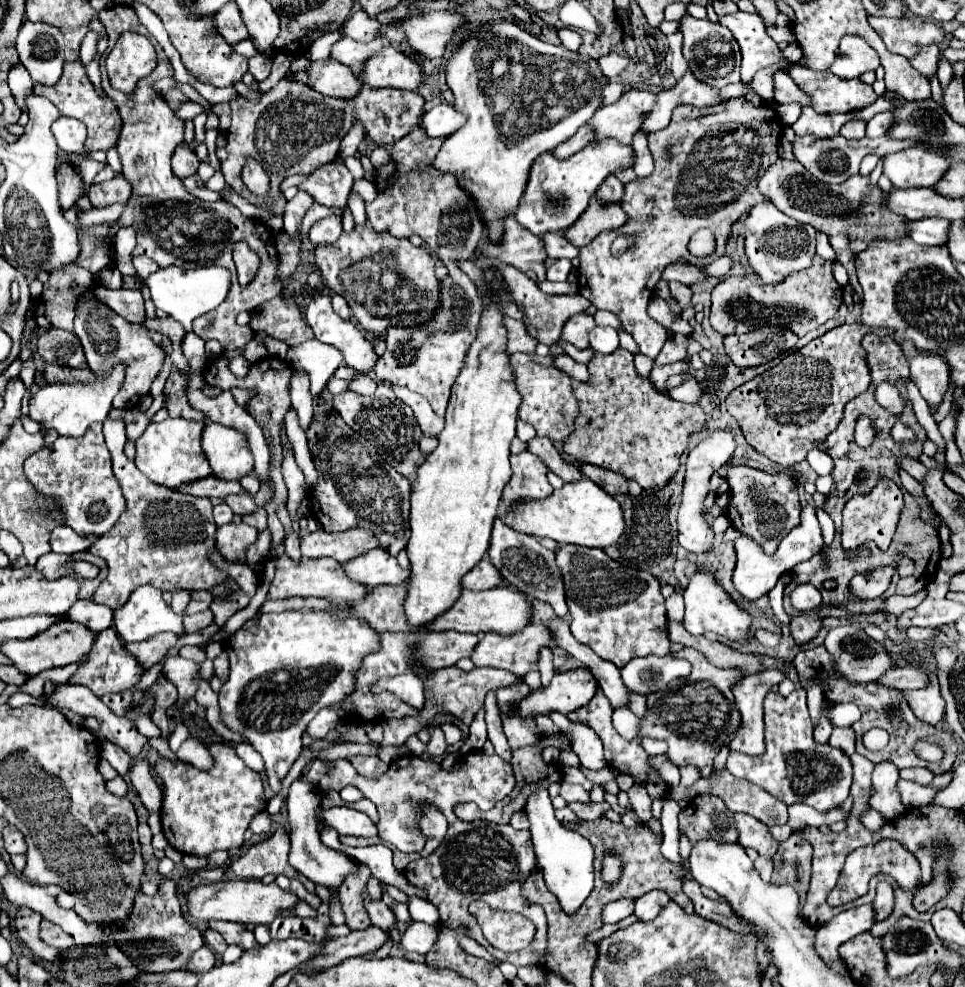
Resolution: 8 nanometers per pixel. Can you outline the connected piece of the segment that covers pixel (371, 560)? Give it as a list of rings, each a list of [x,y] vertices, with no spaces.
[[[383,549],[369,551],[367,555],[353,559],[351,563],[343,565],[347,575],[351,579],[367,585],[367,587],[379,587],[379,585],[397,585],[409,579],[409,569],[403,569],[395,557],[391,557]]]

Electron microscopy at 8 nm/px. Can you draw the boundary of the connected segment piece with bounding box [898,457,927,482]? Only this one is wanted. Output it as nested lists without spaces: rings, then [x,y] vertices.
[[[909,457],[901,458],[898,465],[919,482],[924,479],[927,473],[927,468],[921,462]]]

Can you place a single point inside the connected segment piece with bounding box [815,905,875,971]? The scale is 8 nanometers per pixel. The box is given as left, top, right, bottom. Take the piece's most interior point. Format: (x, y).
(851, 922)

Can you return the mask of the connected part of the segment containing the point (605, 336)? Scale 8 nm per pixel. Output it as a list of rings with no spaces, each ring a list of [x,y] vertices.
[[[595,327],[591,331],[591,349],[597,353],[613,353],[619,347],[619,333],[613,327]]]

